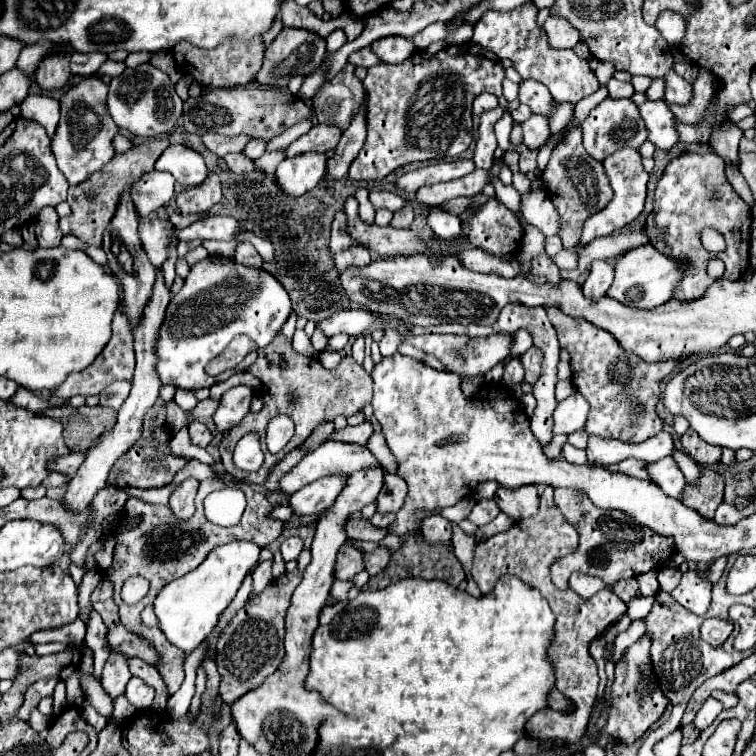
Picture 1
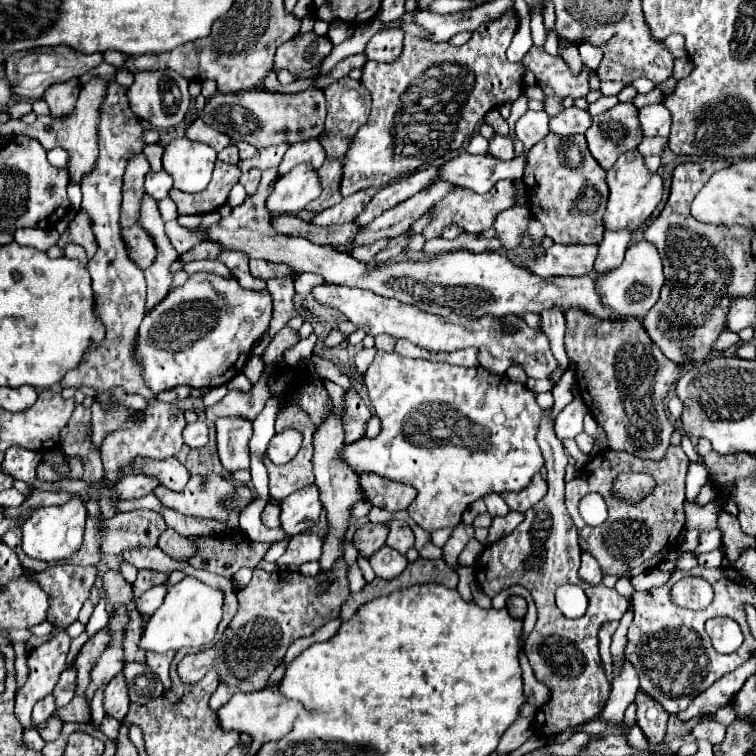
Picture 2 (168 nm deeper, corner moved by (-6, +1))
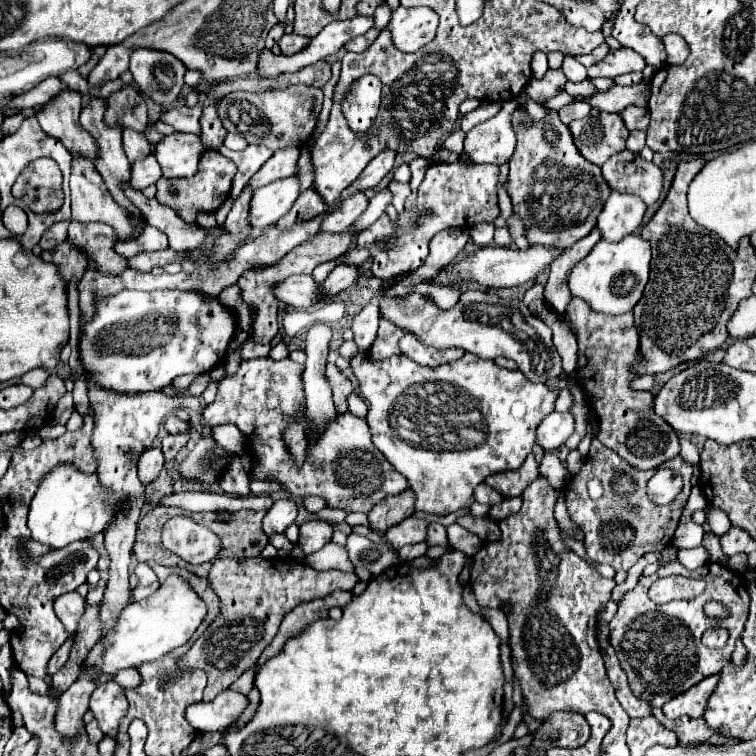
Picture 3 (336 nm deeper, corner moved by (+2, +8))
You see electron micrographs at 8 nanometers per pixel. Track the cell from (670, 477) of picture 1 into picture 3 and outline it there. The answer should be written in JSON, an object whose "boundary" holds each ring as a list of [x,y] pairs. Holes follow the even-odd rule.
{"boundary":[[[707,506],[705,508],[705,516],[707,516],[707,524],[709,524],[709,528],[711,528],[711,532],[715,534],[715,536],[719,536],[719,534],[725,534],[725,530],[729,530],[731,526],[731,522],[729,522],[729,518],[727,518],[727,514],[723,512],[723,510],[717,510],[717,508],[713,508],[713,506]]]}

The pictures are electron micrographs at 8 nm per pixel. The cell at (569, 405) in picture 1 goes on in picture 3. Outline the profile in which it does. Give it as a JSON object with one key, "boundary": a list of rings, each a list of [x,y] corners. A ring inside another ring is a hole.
{"boundary":[[[551,412],[537,428],[537,444],[551,452],[565,444],[573,434],[573,414],[571,412]]]}

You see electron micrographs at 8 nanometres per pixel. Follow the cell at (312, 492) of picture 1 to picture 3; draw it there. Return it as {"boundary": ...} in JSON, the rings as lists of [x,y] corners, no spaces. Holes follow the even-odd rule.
{"boundary":[[[289,498],[275,500],[263,518],[265,534],[267,536],[283,534],[283,530],[295,522],[297,514],[299,514],[299,506],[293,500],[289,500]]]}

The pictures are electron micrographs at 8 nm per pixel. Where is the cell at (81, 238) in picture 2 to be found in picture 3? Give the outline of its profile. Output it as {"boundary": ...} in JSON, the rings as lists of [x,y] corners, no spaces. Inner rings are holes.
{"boundary":[[[65,238],[61,242],[61,246],[53,248],[53,250],[43,250],[41,258],[45,262],[55,262],[61,268],[61,274],[65,280],[69,278],[81,278],[81,274],[85,272],[87,266],[87,254],[83,250],[77,250],[77,246],[73,246],[69,242],[69,238]]]}

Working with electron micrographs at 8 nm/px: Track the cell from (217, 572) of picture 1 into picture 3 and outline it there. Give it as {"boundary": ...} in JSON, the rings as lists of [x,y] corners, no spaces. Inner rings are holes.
{"boundary":[[[173,574],[161,584],[161,588],[155,594],[151,594],[141,602],[131,602],[123,610],[115,630],[105,640],[95,644],[85,664],[95,664],[103,674],[115,674],[121,668],[153,662],[163,654],[171,652],[173,648],[183,646],[195,634],[195,630],[205,620],[205,616],[207,616],[207,606],[197,596],[193,586],[185,582],[185,578]]]}

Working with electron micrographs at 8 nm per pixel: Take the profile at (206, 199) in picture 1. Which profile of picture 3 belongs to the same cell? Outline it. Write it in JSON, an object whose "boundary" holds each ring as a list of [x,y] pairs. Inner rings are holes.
{"boundary":[[[207,150],[199,162],[199,172],[193,178],[161,178],[157,182],[157,200],[169,208],[173,208],[185,222],[195,222],[197,212],[215,212],[229,196],[231,180],[235,176],[235,164],[215,150]]]}

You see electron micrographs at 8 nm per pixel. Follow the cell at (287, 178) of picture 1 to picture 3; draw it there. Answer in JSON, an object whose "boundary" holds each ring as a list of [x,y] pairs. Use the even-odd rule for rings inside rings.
{"boundary":[[[279,178],[269,186],[261,186],[261,190],[253,192],[251,198],[251,226],[267,228],[275,224],[283,214],[289,212],[293,202],[299,196],[299,178]]]}

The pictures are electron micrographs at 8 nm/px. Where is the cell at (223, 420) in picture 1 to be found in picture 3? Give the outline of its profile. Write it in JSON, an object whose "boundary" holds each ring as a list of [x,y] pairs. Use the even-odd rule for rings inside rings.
{"boundary":[[[233,458],[229,466],[225,466],[225,474],[221,474],[219,478],[219,486],[227,494],[239,494],[239,496],[249,494],[249,478],[241,462],[237,462],[237,458]]]}

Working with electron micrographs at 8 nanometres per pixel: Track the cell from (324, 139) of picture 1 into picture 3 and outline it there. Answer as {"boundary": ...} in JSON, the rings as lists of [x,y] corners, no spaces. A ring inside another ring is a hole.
{"boundary":[[[285,148],[285,150],[277,150],[261,168],[257,174],[253,174],[253,178],[249,180],[249,184],[253,188],[261,188],[273,180],[279,178],[287,178],[287,176],[295,176],[297,174],[297,160],[299,160],[299,148]]]}

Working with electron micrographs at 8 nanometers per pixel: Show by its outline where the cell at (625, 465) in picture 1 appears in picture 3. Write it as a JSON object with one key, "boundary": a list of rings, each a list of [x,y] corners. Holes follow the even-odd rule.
{"boundary":[[[595,438],[595,440],[591,442],[591,450],[589,450],[589,454],[587,454],[587,458],[585,458],[583,468],[581,468],[577,474],[573,474],[571,480],[567,482],[567,486],[563,488],[563,498],[565,498],[565,504],[567,504],[567,512],[569,512],[569,516],[581,526],[581,530],[585,532],[585,540],[583,540],[583,542],[585,542],[587,556],[593,558],[593,560],[599,562],[599,564],[609,564],[609,566],[613,566],[615,570],[629,570],[643,554],[647,554],[647,552],[659,552],[659,550],[663,550],[663,548],[667,548],[667,546],[671,544],[673,532],[677,530],[677,524],[679,524],[679,518],[681,518],[681,506],[683,506],[683,504],[687,502],[687,498],[689,498],[691,474],[693,474],[691,464],[685,462],[681,456],[677,456],[677,458],[669,460],[667,464],[663,464],[663,466],[667,466],[667,468],[673,468],[673,466],[675,466],[675,472],[679,472],[679,474],[683,476],[683,490],[679,492],[679,498],[673,500],[671,504],[657,506],[657,504],[653,504],[653,502],[647,498],[647,482],[649,482],[649,478],[657,472],[655,468],[653,468],[653,470],[639,470],[639,468],[635,468],[635,480],[637,480],[637,486],[639,486],[639,488],[637,488],[637,492],[635,492],[633,496],[617,498],[617,496],[611,492],[609,482],[611,482],[611,478],[613,478],[615,472],[619,472],[619,470],[623,472],[623,470],[625,470],[623,466],[627,466],[627,462],[625,462],[619,454],[615,454],[613,450],[605,448],[605,446]],[[591,478],[599,478],[599,480],[601,480],[601,486],[605,488],[605,490],[603,490],[603,496],[601,496],[599,500],[591,500],[589,494],[587,494],[587,482],[589,482]]]}

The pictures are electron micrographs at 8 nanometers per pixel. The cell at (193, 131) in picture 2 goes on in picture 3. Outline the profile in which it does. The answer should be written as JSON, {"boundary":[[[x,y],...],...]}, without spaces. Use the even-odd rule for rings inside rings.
{"boundary":[[[181,106],[181,108],[173,108],[173,110],[163,112],[161,120],[165,124],[171,124],[177,132],[193,132],[193,134],[201,136],[201,124],[199,124],[201,112],[203,112],[201,106],[191,106],[191,108]]]}

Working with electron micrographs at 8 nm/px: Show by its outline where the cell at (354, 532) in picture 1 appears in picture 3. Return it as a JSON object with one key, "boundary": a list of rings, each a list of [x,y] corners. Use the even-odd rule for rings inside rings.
{"boundary":[[[409,516],[403,522],[399,522],[397,526],[391,526],[385,532],[385,538],[393,544],[395,550],[399,550],[399,548],[403,548],[407,544],[423,542],[427,538],[427,522]]]}

